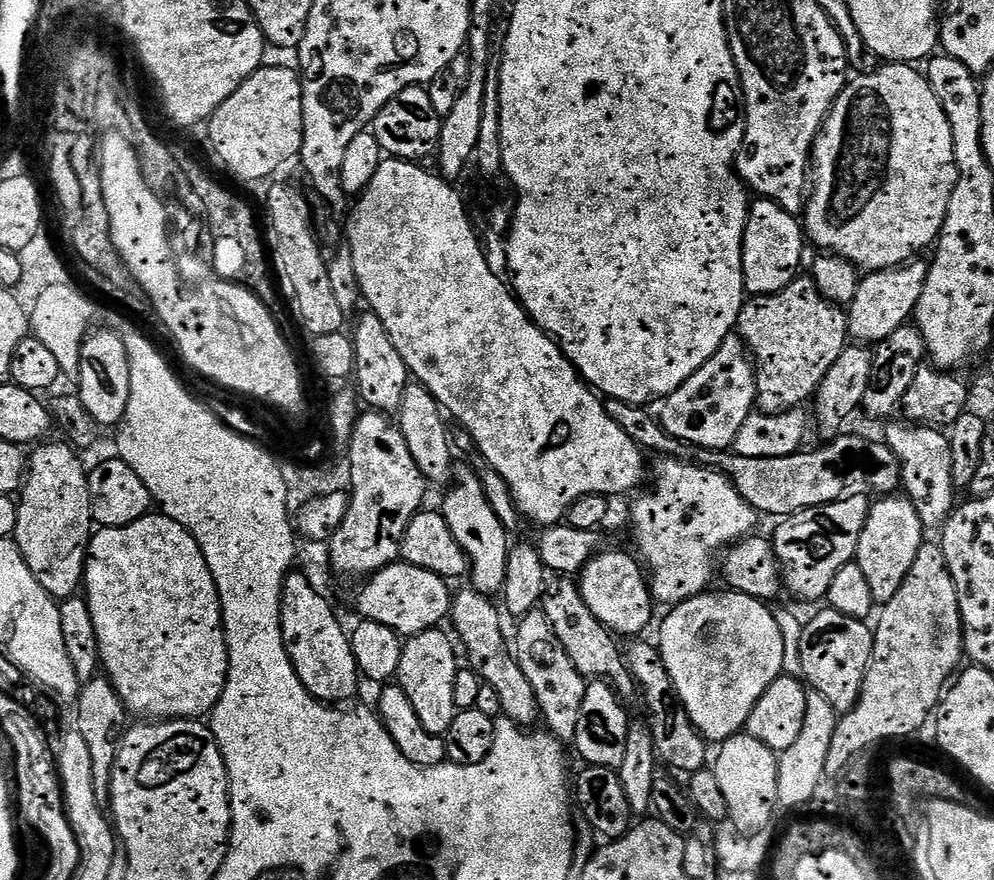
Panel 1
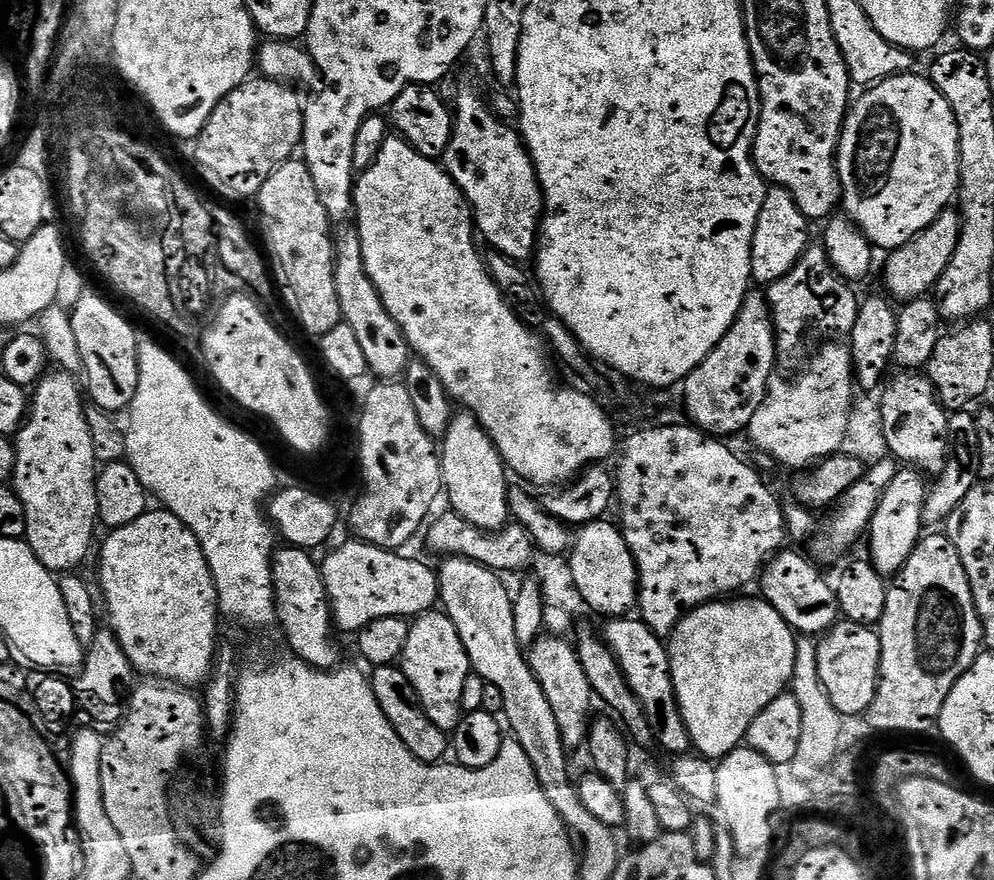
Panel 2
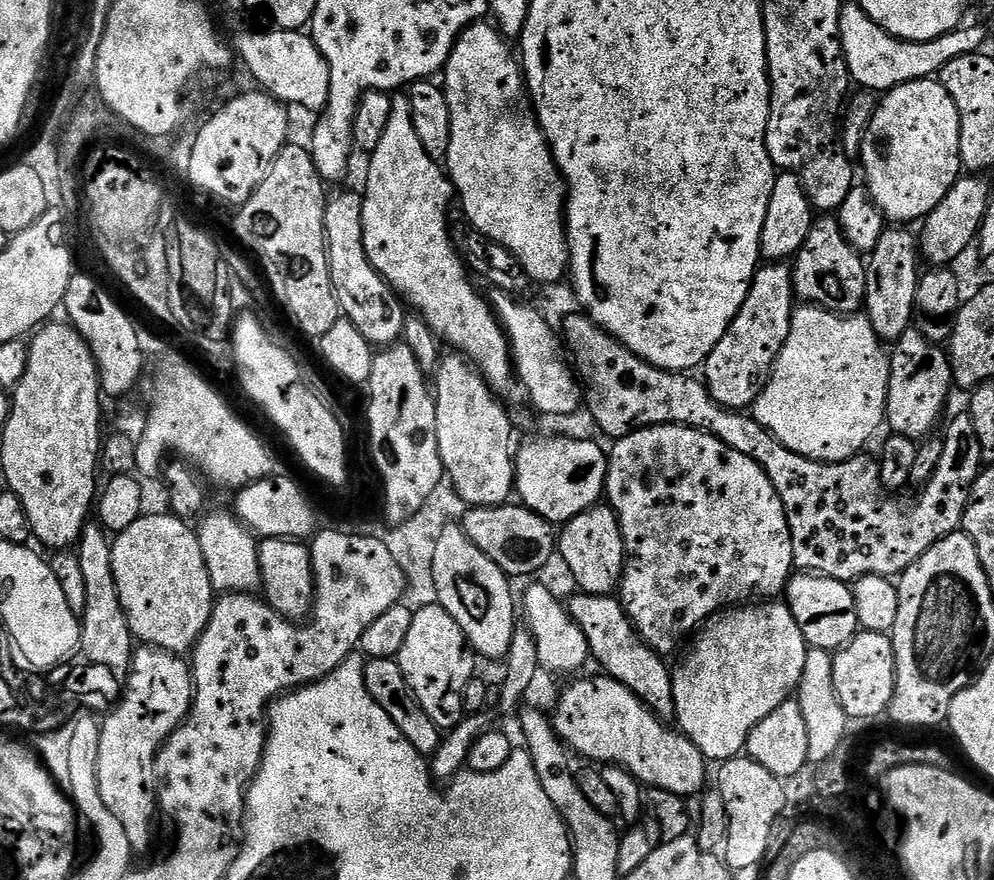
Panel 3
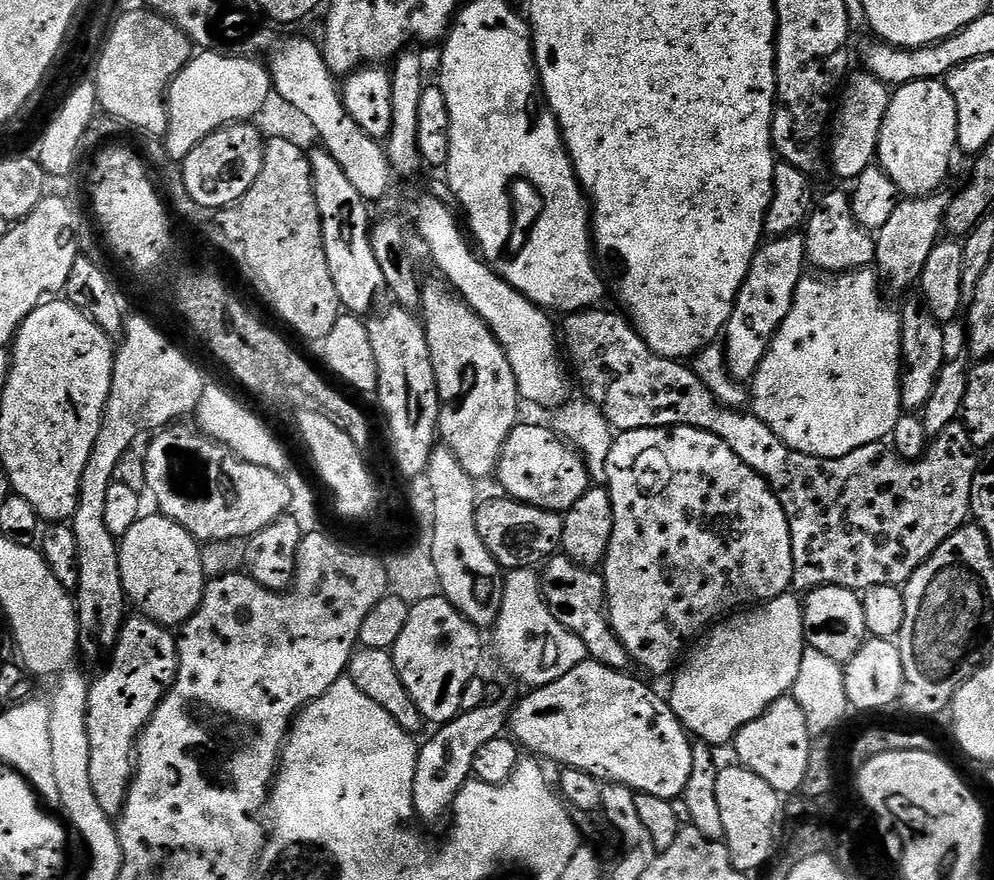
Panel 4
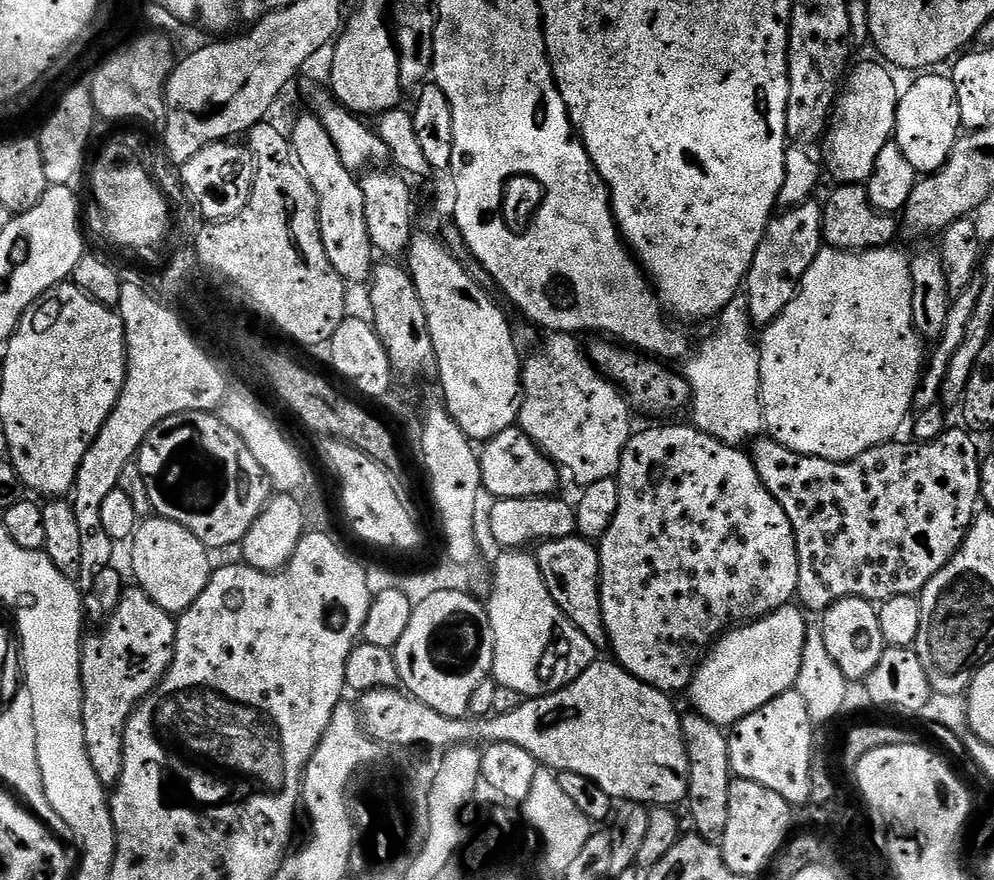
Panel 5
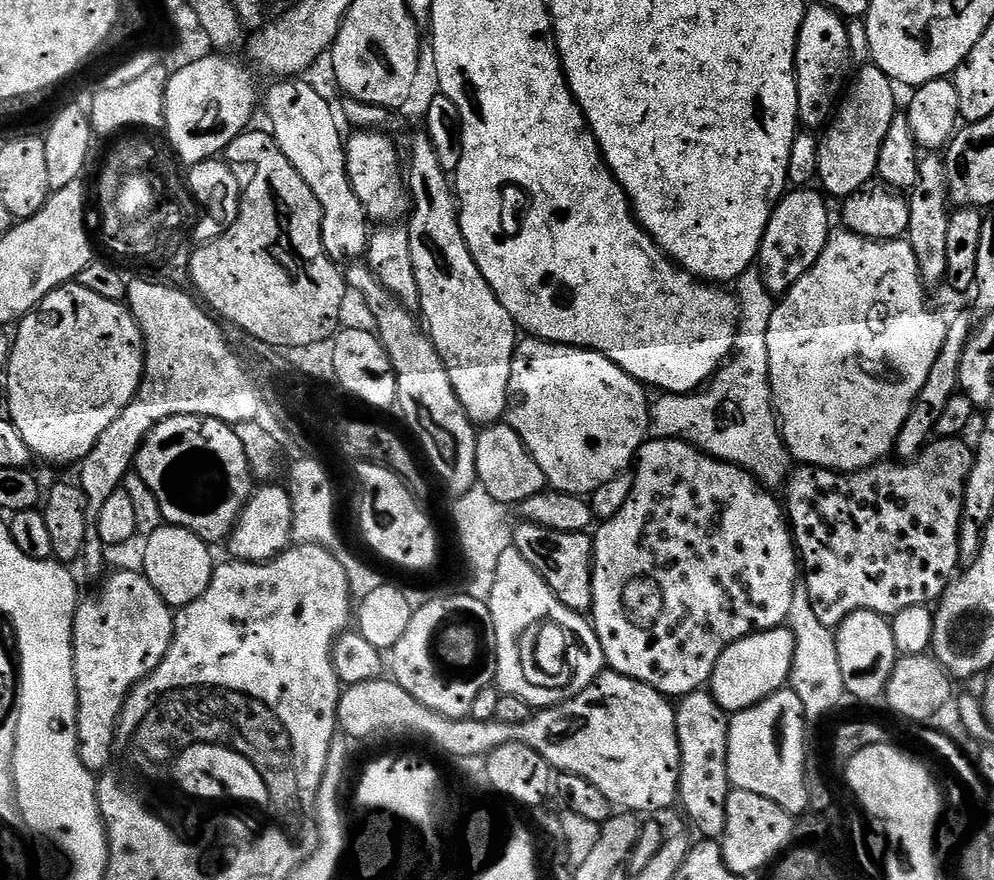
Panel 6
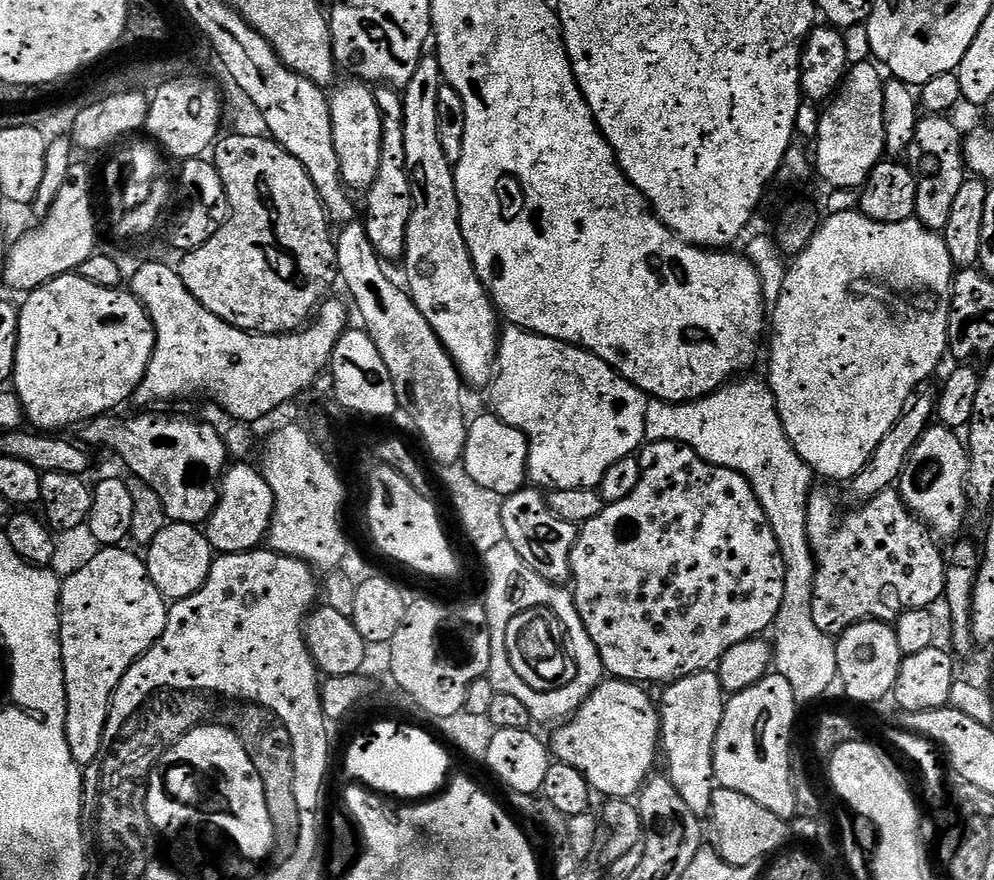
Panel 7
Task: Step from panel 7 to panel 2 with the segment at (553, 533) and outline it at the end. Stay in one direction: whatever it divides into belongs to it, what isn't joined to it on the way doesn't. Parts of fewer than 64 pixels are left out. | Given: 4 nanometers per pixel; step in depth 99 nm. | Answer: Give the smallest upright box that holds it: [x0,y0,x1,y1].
[602,618,692,757]

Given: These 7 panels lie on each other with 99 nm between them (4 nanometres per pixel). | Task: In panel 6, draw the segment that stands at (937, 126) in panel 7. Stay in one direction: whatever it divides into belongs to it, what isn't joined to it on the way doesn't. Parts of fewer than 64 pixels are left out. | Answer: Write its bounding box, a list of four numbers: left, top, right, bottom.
[906,154,950,290]

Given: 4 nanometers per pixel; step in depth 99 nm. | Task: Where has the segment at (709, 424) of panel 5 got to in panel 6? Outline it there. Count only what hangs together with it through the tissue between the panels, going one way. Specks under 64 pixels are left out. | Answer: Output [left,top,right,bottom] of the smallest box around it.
[650,266,790,490]

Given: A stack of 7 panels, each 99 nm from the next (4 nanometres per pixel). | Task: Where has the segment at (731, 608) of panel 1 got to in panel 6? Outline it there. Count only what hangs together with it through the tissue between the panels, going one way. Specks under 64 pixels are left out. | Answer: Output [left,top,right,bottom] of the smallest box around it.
[710,626,792,714]

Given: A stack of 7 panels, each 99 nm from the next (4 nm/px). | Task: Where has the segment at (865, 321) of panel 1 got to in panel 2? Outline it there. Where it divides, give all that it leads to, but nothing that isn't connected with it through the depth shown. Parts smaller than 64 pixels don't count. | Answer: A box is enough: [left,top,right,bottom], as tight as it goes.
[883,206,961,302]

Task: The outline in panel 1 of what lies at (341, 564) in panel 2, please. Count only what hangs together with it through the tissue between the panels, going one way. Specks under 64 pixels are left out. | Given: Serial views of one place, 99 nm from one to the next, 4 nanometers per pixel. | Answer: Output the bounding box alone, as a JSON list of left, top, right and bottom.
[360,562,453,638]

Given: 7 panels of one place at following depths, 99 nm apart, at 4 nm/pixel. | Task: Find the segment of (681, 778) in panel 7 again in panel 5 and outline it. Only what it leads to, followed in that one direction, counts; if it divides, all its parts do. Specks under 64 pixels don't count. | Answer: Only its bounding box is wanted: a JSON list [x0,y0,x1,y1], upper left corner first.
[680,714,734,842]

